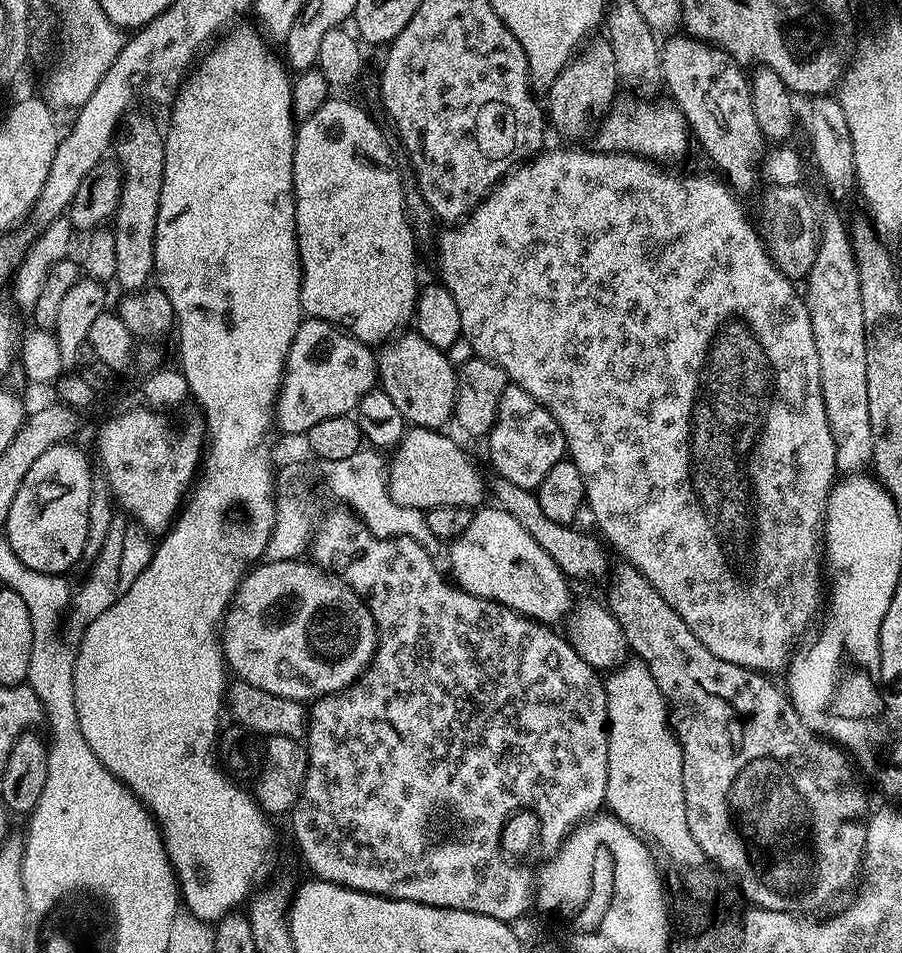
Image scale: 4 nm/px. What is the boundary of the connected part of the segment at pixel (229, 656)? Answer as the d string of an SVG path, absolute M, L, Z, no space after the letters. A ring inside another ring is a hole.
M297 558L283 560L282 562L269 560L255 565L252 571L245 576L240 588L233 596L232 603L229 604L228 610L224 614L222 643L224 659L229 669L239 679L250 682L250 686L258 686L258 690L270 690L270 694L278 694L282 698L290 698L301 702L315 702L322 696L329 696L335 692L340 692L344 688L349 688L368 669L368 664L376 653L376 619L372 617L372 611L368 609L368 601L365 597L359 596L354 590L350 590L350 586L346 586L335 576L321 572L315 564L307 559Z

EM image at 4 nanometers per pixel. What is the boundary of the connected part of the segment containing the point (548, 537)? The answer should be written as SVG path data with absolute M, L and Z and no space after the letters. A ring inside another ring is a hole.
M493 475L490 480L490 496L491 499L492 496L496 499L493 500L495 507L506 510L506 514L510 514L517 522L522 522L522 526L526 526L526 534L530 534L530 538L534 538L534 542L538 542L538 546L542 546L542 550L546 550L546 554L554 558L554 562L563 570L569 581L600 579L603 581L609 575L609 549L602 543L601 537L583 532L580 526L559 524L553 522L551 518L546 518L542 506L538 506L538 498L533 489L514 486L514 482Z

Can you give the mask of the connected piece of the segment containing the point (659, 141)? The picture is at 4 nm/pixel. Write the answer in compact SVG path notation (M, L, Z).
M621 99L608 113L606 119L599 125L595 133L595 147L602 152L627 152L629 156L643 156L646 160L659 162L661 165L671 165L671 160L680 160L688 152L688 140L690 144L690 129L688 123L684 120L684 115L679 108L671 102L665 104L646 104L650 102L641 102L634 100Z

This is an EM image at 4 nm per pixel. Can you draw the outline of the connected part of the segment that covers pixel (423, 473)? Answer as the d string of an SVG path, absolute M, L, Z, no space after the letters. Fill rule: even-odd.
M409 427L386 464L390 498L398 506L427 510L438 506L479 509L486 500L486 476L476 469L468 452L456 440L435 428Z

